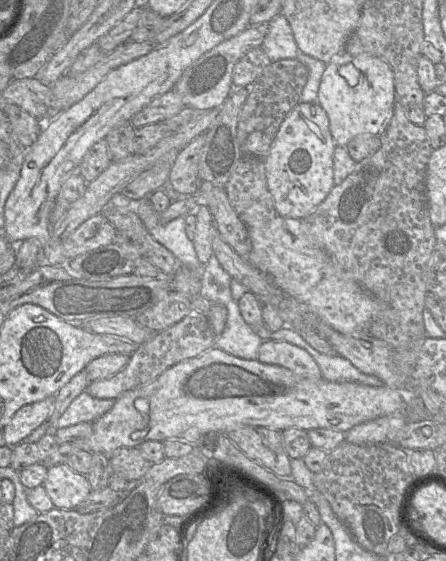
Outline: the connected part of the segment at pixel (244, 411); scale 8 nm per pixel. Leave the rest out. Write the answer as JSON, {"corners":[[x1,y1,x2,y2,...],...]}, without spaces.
{"corners":[[214,346,169,367,151,382,123,392,108,412,92,422,93,432,88,438,59,444,53,451,42,452,42,464,46,467,64,464,72,451,80,448,111,455,121,447,139,447,150,440,182,440,194,445,208,432,228,432,244,426,261,426,278,431,294,427,305,431,328,428,347,432,358,424,403,411,404,402,405,393,387,385,373,387,357,382,331,382,323,377,310,379,279,365,233,356]]}

